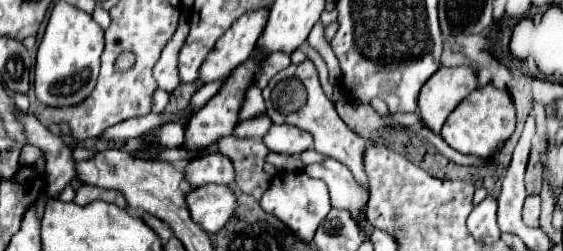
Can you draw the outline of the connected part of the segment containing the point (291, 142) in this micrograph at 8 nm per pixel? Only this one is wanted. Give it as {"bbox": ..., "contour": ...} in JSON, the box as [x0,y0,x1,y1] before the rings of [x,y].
{"bbox":[264,125,314,155],"contour":[[[272,125],[268,133],[264,135],[264,145],[274,153],[286,153],[286,155],[298,155],[306,149],[310,149],[314,143],[312,135],[308,131],[302,131],[294,125]]]}

